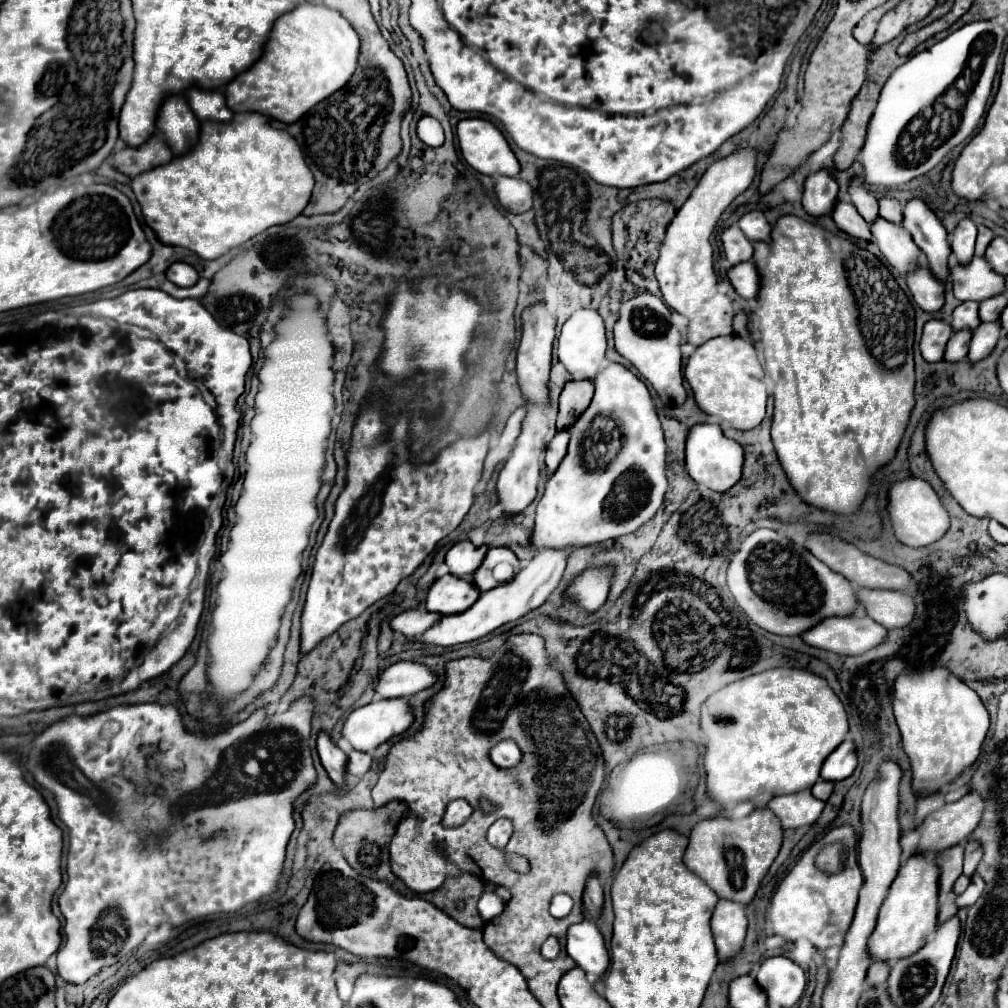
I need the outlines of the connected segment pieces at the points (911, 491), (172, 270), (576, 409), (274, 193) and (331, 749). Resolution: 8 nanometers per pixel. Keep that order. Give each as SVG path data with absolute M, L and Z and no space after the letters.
M908 476L904 480L898 480L890 484L888 488L888 518L892 522L894 536L906 546L922 548L932 544L932 540L938 540L944 536L944 530L948 530L948 512L944 510L940 498L936 496L934 488L916 476Z
M174 262L166 270L166 278L176 286L192 286L198 282L198 272L186 262Z
M570 380L566 382L560 394L560 412L558 412L558 428L570 428L576 422L576 416L584 412L594 394L592 380Z
M236 112L230 122L200 122L200 140L192 152L174 156L168 164L156 166L132 178L132 190L142 206L146 224L164 240L164 244L184 246L204 260L214 260L230 248L250 240L262 230L294 220L306 208L314 176L304 164L296 140L270 126L270 118L258 112Z
M328 732L318 734L318 754L322 760L322 766L326 768L328 776L336 782L342 784L344 778L344 764L346 764L346 754L332 742Z

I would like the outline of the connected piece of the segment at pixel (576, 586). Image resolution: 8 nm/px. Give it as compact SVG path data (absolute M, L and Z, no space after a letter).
M590 568L582 576L578 576L576 582L568 588L568 596L572 596L586 612L596 612L608 596L610 578L612 568Z

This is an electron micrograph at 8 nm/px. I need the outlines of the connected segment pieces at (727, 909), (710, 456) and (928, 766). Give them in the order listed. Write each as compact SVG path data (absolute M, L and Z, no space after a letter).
M718 900L712 912L712 934L718 948L718 958L728 960L740 952L746 936L744 906L732 900Z
M696 424L688 430L686 470L698 486L702 484L716 492L730 490L736 484L736 480L740 480L740 476L742 476L742 462L744 462L744 452L742 452L740 444L726 438L718 424Z
M934 666L928 670L920 670L920 672L900 674L894 682L894 716L896 716L898 728L902 732L904 752L908 754L910 766L912 766L912 788L918 794L922 790L926 790L928 786L930 786L930 790L944 788L964 768L968 768L980 754L982 742L984 742L988 726L990 726L988 710L980 702L978 694L944 666L942 668Z

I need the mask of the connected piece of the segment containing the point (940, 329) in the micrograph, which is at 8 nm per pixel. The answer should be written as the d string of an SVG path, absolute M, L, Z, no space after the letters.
M928 320L924 326L924 334L920 340L920 352L926 362L936 362L944 358L946 342L952 336L952 326L946 324L944 320Z

